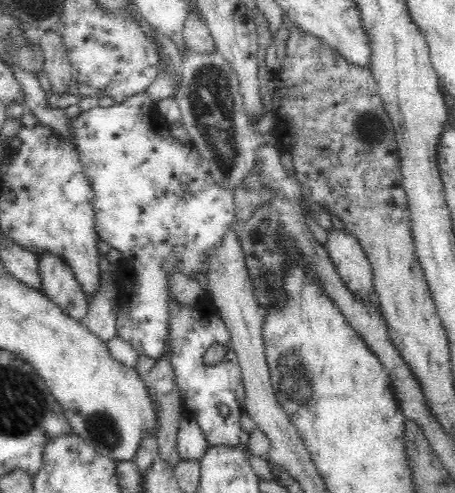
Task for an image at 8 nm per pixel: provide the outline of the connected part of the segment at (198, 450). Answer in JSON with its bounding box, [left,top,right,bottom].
[176,416,209,461]

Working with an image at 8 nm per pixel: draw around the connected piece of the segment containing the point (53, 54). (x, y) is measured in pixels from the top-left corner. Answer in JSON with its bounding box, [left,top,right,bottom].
[39,28,72,94]

